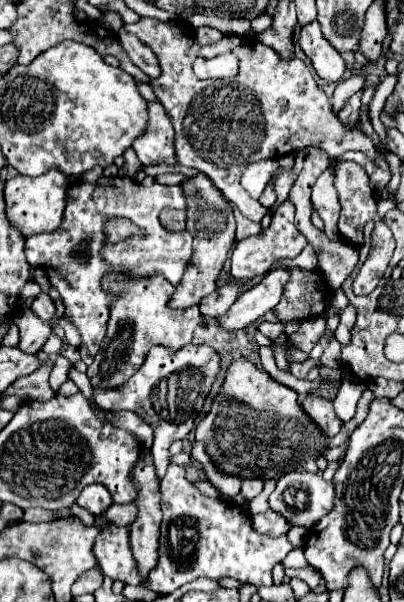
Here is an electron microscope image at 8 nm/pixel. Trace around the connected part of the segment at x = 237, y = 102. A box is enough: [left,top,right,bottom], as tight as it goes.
[125,19,383,223]

